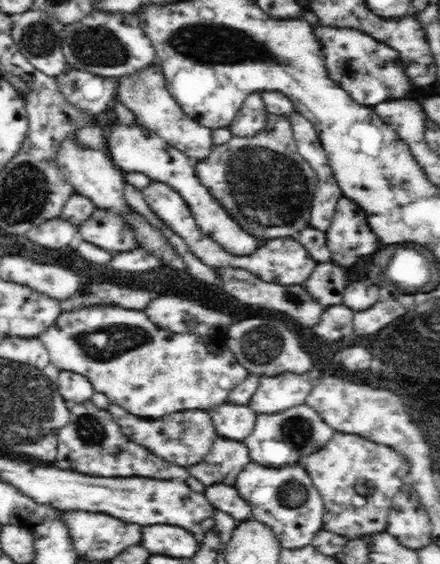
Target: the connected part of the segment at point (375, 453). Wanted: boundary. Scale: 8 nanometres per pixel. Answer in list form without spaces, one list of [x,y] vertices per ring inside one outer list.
[[[335,432],[334,437],[298,464],[309,473],[324,505],[322,530],[346,539],[385,532],[393,499],[406,484],[408,466],[392,447],[374,443],[359,435]]]

